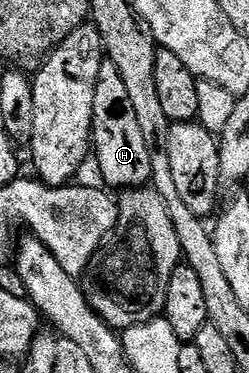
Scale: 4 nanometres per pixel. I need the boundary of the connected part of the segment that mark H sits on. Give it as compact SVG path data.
M108 59L102 60L99 79L95 83L91 149L95 157L97 153L97 169L110 190L124 191L145 187L152 182L151 151L147 151L147 142L143 139L143 131L139 127L123 78L119 71L115 71L115 63Z

